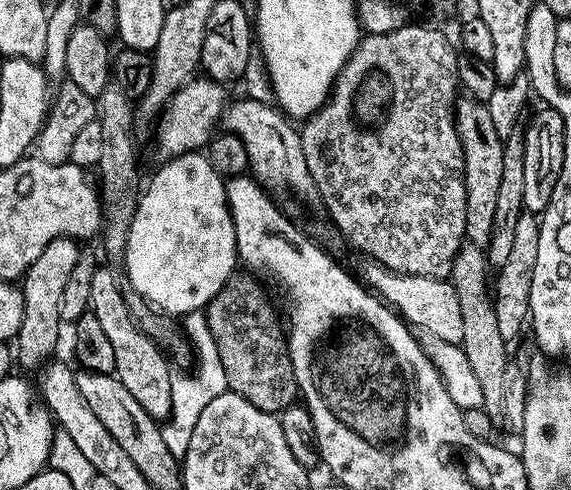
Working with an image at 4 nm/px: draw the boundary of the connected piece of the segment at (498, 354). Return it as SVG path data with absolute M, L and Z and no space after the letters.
M463 243L460 248L458 248L458 254L454 257L454 265L450 269L449 280L453 281L454 286L456 287L456 295L460 299L460 311L464 318L464 339L462 340L461 347L464 351L464 355L468 355L468 363L472 367L472 371L476 374L476 379L480 379L480 391L482 392L482 403L483 406L490 414L490 416L494 419L501 418L502 416L502 399L501 399L501 375L504 374L505 366L508 362L508 355L506 355L506 345L508 345L507 338L502 337L499 332L499 328L497 327L496 321L496 311L494 310L494 302L492 300L491 294L488 292L488 285L486 289L486 269L488 270L488 258L484 252L483 246L480 245L472 245L469 243Z

